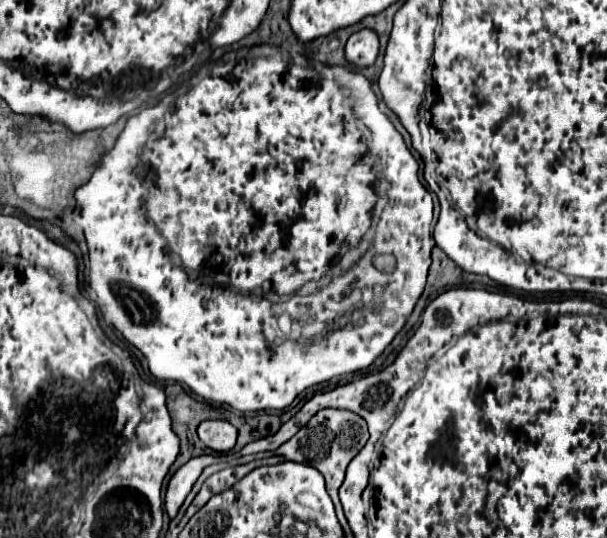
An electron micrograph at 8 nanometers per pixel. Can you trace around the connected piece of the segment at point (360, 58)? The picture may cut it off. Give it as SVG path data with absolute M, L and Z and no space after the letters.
M371 29L353 33L345 47L345 57L355 67L371 67L379 53L379 37Z

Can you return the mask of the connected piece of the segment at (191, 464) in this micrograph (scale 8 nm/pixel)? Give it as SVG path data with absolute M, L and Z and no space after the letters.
M199 455L199 457L193 457L183 467L177 469L177 473L169 481L167 495L165 495L165 509L167 509L171 519L177 515L179 507L183 505L183 501L189 495L191 487L199 479L201 471L207 465L213 465L213 463L219 463L219 461L221 461L221 455Z

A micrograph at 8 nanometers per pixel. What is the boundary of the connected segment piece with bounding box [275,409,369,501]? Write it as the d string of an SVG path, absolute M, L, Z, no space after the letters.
M323 409L317 415L313 415L311 421L297 431L297 435L293 435L287 443L283 443L275 451L275 455L287 461L297 461L297 463L315 467L325 477L331 499L337 501L337 491L343 483L345 469L349 461L365 447L367 439L369 439L369 431L367 431L367 423L363 421L363 417L359 417L357 413L345 411L345 409Z

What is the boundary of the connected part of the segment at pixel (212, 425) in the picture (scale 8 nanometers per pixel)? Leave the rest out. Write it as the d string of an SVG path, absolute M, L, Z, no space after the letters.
M203 421L197 433L209 449L219 453L233 449L237 441L237 429L229 421Z

